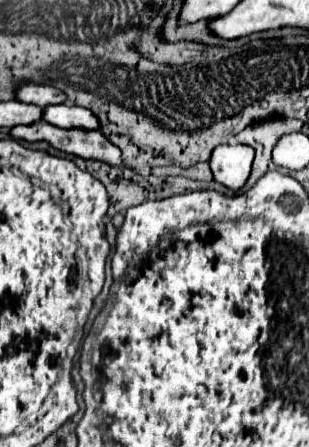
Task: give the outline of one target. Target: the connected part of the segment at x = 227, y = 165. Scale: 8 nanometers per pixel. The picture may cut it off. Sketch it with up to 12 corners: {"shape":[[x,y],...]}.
{"shape":[[218,145],[214,181],[238,191],[250,177],[250,145]]}

